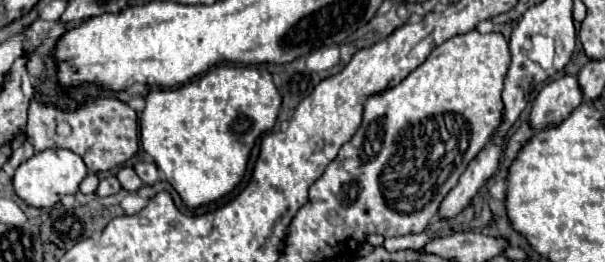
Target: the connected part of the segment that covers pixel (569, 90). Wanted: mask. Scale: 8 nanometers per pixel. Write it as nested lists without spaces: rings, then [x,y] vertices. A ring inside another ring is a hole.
[[[562,76],[546,84],[534,100],[530,112],[530,124],[534,130],[560,124],[576,106],[584,100],[576,76]]]

